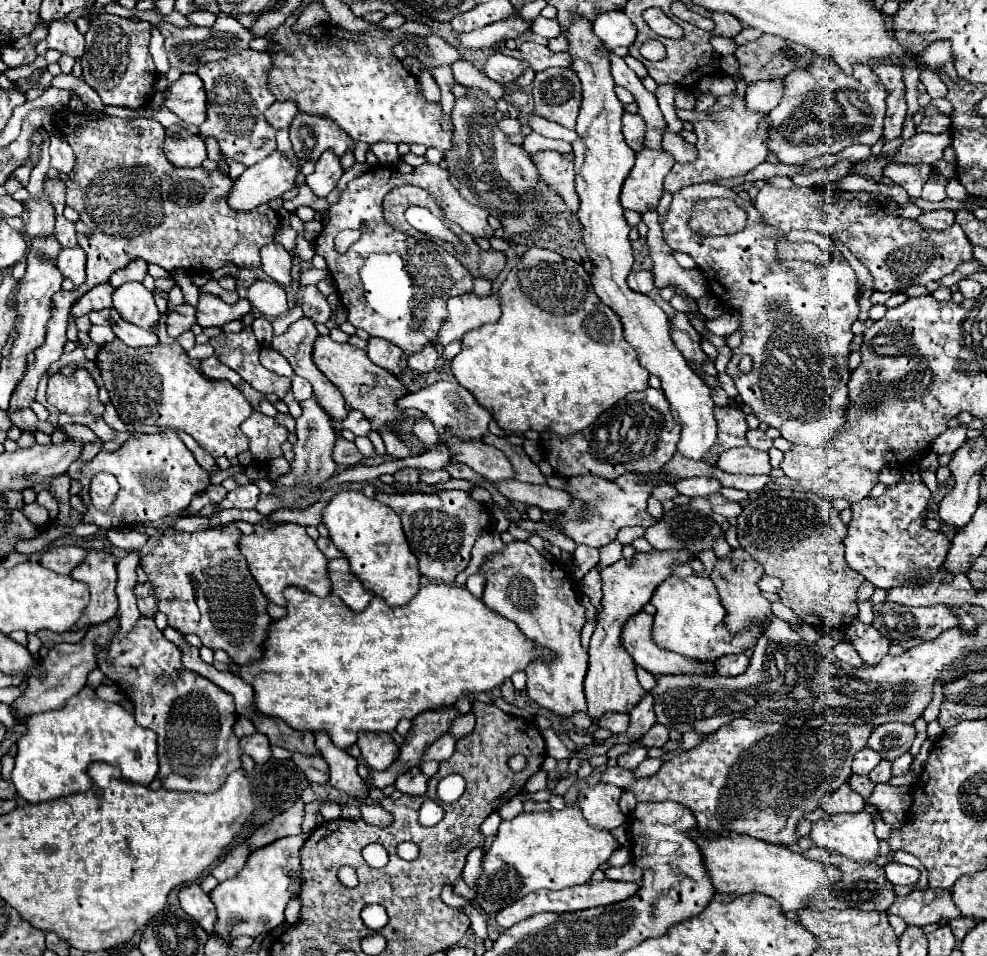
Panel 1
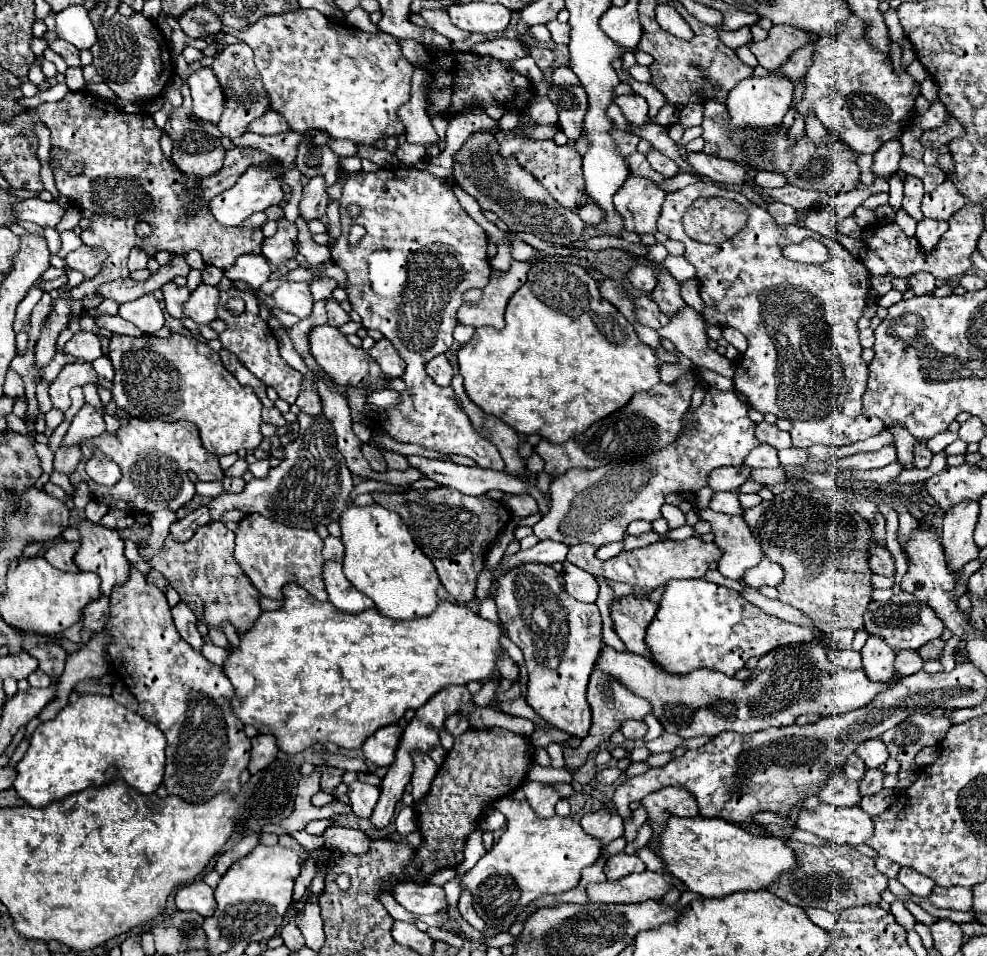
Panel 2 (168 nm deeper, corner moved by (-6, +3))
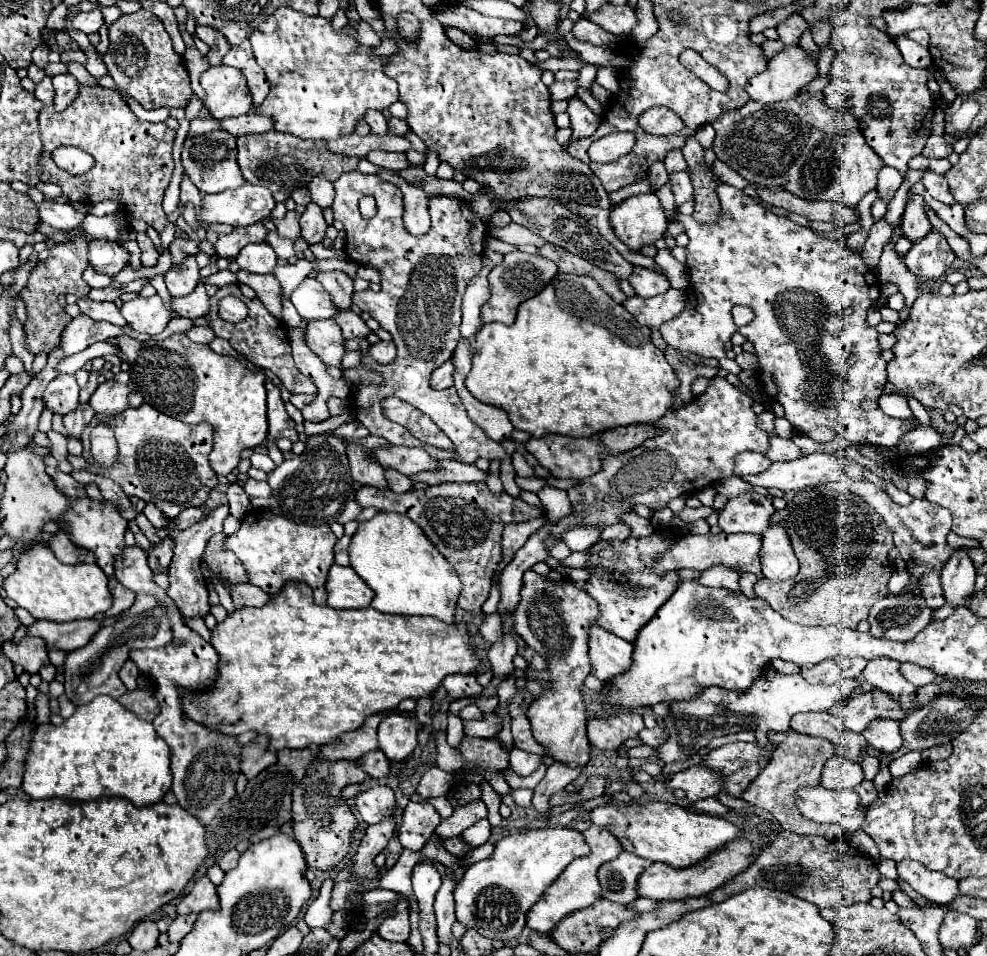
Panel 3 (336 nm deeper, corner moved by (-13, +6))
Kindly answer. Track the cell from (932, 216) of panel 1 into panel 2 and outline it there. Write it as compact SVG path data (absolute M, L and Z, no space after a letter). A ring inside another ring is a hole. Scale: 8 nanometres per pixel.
M921 220L917 224L917 242L919 242L919 248L923 254L929 254L935 250L937 242L939 242L939 236L943 236L943 232L947 230L947 222L941 222L941 220Z

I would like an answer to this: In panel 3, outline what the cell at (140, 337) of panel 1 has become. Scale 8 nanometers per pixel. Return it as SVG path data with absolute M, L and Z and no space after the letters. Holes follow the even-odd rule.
M80 299L78 307L82 309L84 315L88 315L94 321L108 321L108 323L114 323L114 325L120 325L120 327L126 325L126 319L120 315L120 311L114 303L108 303L108 301L96 303L96 301L90 301L90 299Z

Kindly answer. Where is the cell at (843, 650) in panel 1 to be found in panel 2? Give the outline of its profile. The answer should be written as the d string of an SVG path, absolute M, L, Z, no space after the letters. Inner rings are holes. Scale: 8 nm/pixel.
M829 650L827 652L829 662L833 666L845 668L845 670L859 670L861 668L861 654L855 650Z

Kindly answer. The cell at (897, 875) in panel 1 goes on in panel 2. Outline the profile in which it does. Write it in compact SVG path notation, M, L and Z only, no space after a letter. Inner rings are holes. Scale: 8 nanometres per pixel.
M901 868L897 880L899 880L911 894L917 894L917 896L923 896L923 898L927 898L927 896L933 892L933 888L935 888L935 882L933 882L931 878L927 878L927 876L923 876L923 874L915 872L913 868Z

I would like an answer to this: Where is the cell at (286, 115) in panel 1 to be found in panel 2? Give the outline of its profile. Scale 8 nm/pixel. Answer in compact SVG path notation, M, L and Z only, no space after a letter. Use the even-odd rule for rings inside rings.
M273 110L265 112L259 120L251 122L249 132L255 132L255 134L261 134L261 136L275 136L275 134L281 134L281 132L287 132L287 122L283 120L283 116L275 114Z

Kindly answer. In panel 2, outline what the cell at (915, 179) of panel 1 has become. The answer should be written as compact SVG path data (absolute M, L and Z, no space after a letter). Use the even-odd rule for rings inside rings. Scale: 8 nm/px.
M907 176L905 178L905 194L903 194L903 210L915 222L923 220L921 198L923 198L923 184L919 184L919 180L915 180L915 176Z

